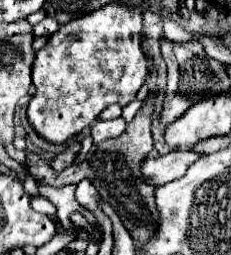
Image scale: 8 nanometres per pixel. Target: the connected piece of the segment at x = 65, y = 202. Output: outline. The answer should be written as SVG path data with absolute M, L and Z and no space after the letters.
M37 181L37 189L39 189L39 193L41 193L43 197L47 197L47 199L57 207L59 219L61 219L63 227L67 227L67 229L71 229L71 219L69 219L71 213L79 211L79 213L83 213L85 217L93 215L93 213L89 213L83 205L77 203L77 199L75 199L75 187L73 187L73 185L55 189L55 187L49 187L49 185L43 185L43 183Z

